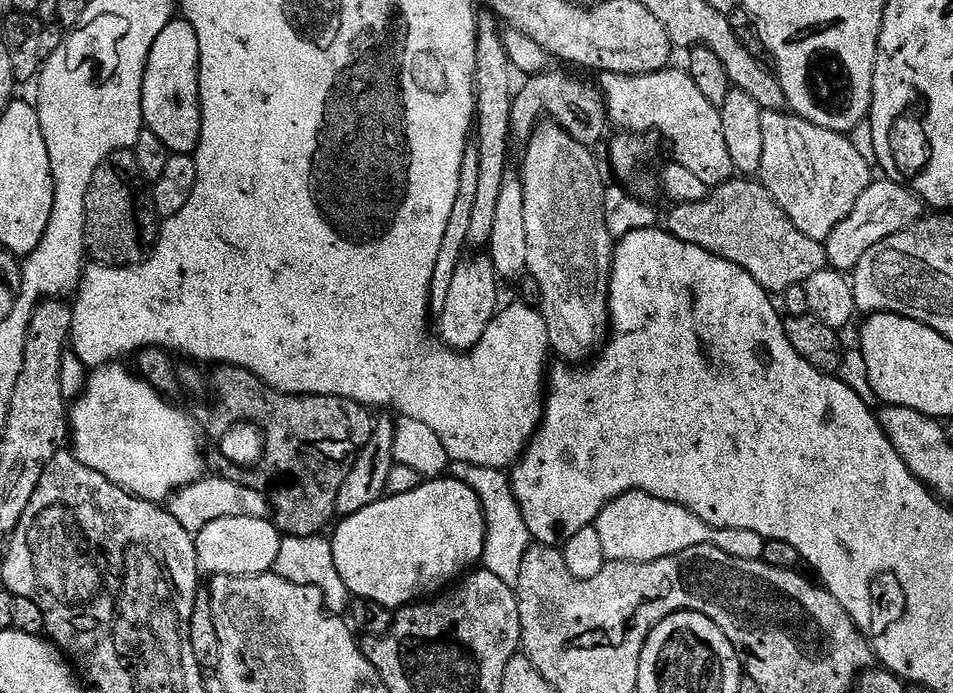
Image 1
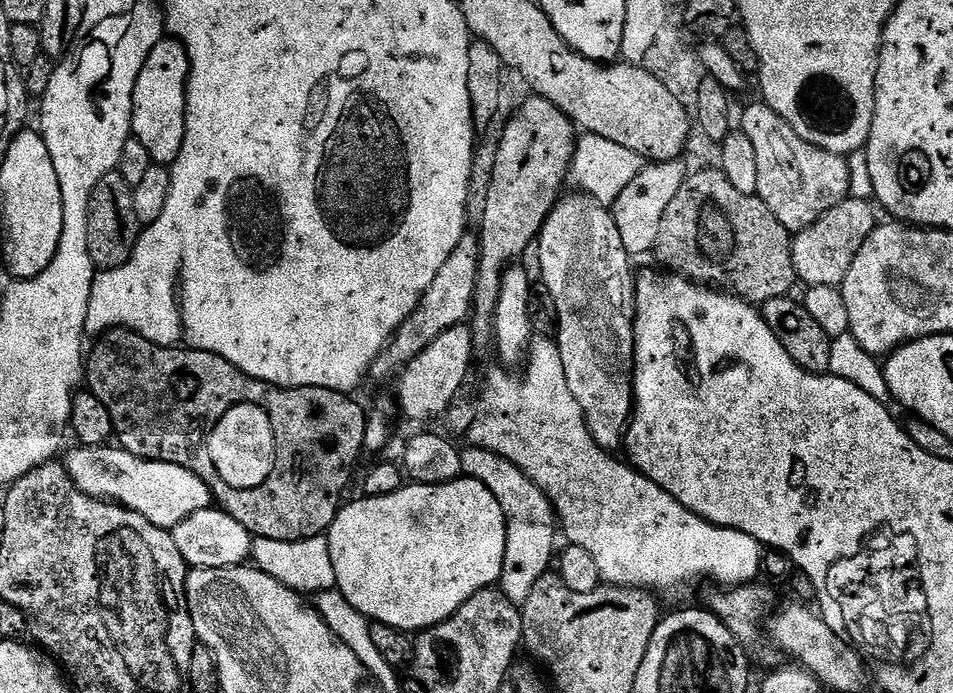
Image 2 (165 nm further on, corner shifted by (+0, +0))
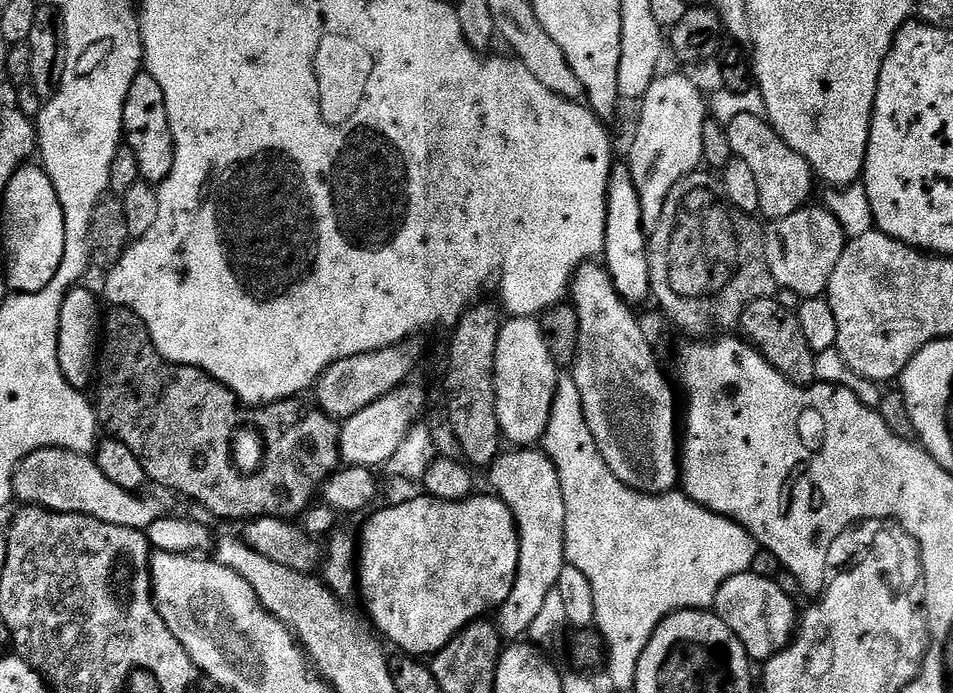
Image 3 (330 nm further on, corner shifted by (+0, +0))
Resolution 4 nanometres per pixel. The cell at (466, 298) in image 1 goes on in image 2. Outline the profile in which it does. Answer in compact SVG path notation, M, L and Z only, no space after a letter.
M467 323L456 328L446 330L440 334L410 362L407 368L400 373L400 396L398 408L408 420L432 420L435 416L443 417L456 397L461 395L460 387L468 380L468 371L472 368L472 330Z

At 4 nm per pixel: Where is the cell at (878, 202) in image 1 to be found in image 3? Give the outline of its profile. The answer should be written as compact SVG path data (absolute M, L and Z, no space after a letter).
M805 206L781 220L767 225L764 257L777 288L794 290L802 298L820 298L827 293L830 274L842 258L846 235L834 214L824 206Z

